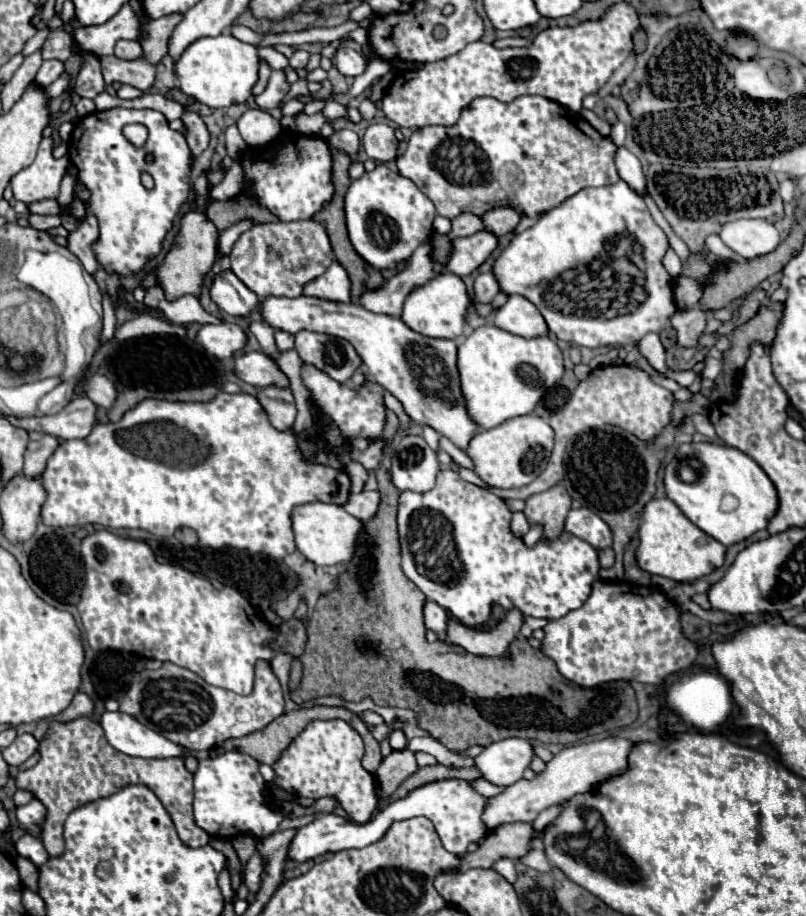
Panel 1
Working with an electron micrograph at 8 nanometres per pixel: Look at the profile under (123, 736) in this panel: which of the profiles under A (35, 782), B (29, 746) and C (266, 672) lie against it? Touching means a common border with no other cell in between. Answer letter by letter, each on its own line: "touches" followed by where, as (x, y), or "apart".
A: touches (131, 754)
B: apart
C: touches (153, 730)

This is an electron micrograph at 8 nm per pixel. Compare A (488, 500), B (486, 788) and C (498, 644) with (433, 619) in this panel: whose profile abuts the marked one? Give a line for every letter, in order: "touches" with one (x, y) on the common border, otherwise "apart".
A: touches (439, 604)
B: apart
C: touches (446, 628)

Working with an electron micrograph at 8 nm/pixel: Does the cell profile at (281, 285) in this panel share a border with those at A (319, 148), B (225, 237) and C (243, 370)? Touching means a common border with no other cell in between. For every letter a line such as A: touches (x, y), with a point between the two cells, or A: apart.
A: touches (294, 220)
B: touches (238, 238)
C: apart

